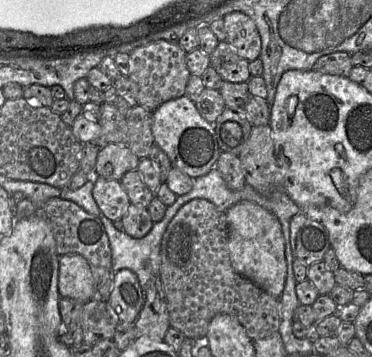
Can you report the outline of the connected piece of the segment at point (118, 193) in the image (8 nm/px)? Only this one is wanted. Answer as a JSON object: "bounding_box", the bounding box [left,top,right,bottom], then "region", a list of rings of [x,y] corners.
{"bounding_box":[92,176,131,221],"region":[[[98,176],[92,193],[102,214],[111,221],[121,220],[131,204],[124,187],[118,180]]]}

